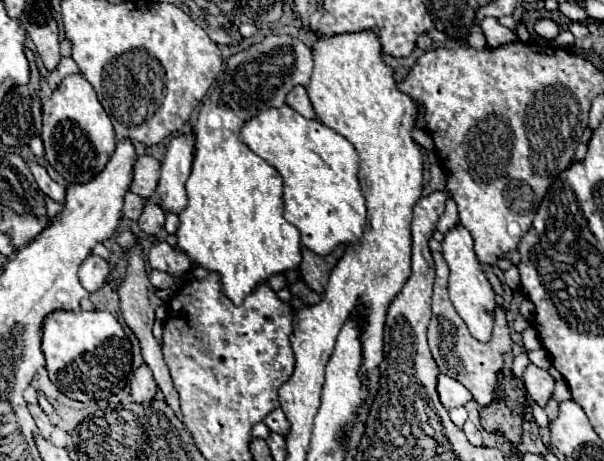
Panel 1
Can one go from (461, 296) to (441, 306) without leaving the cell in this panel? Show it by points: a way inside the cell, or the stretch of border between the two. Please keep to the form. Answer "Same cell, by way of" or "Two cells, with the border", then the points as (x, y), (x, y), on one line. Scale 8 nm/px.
Two cells, with the border (446, 260), (449, 268), (448, 294), (450, 300), (458, 316), (466, 323), (472, 335)

